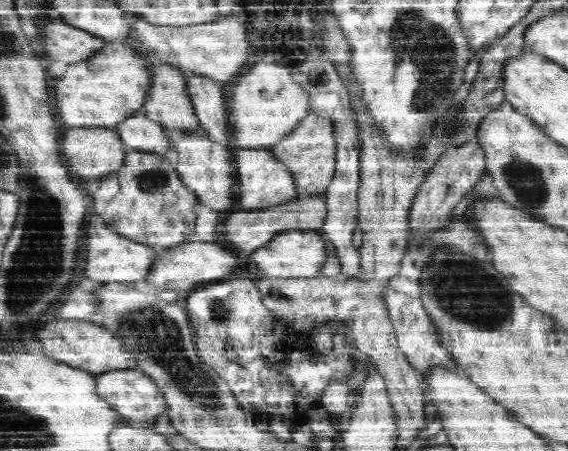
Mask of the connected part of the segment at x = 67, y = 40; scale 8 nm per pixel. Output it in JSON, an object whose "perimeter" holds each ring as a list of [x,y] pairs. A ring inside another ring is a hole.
{"perimeter":[[[67,22],[49,24],[47,28],[47,52],[53,60],[61,60],[67,64],[87,62],[91,56],[109,44],[102,36],[93,35],[87,30],[75,28]]]}

